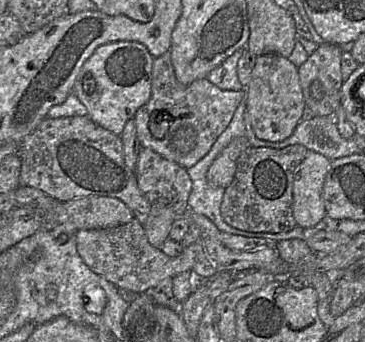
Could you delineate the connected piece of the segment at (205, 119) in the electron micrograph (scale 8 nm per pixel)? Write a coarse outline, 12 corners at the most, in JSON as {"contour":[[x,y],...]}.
{"contour":[[169,52],[133,120],[142,148],[185,168],[229,125],[245,90],[180,84]]}

